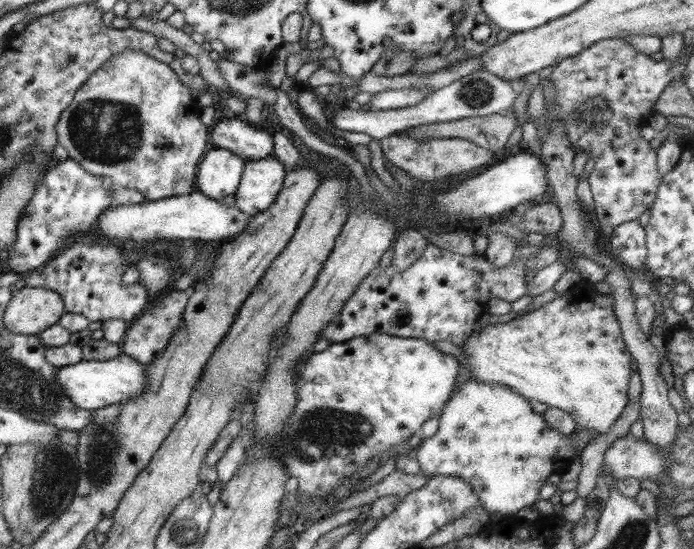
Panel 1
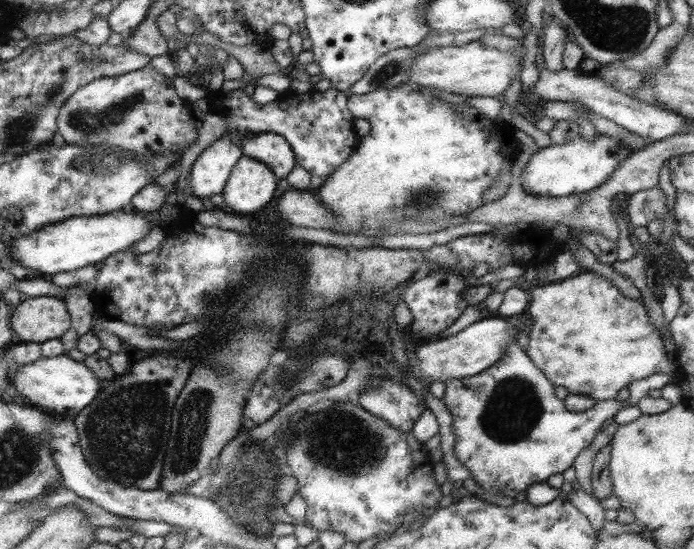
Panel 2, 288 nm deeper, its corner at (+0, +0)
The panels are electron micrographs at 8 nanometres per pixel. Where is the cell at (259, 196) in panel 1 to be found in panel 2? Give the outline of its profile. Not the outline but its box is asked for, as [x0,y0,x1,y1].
[221,156,277,216]

